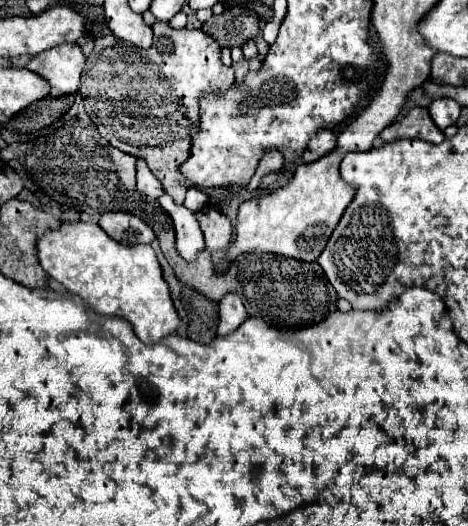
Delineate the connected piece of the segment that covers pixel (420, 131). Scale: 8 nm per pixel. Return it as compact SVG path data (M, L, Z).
M421 106L411 108L405 118L389 124L379 134L379 138L383 142L395 142L395 140L401 140L401 138L419 138L419 140L425 140L425 142L431 142L431 144L445 140L443 132L431 120L429 110L421 108Z

